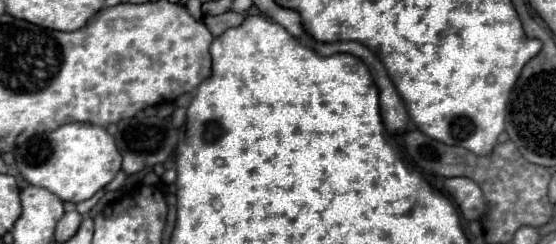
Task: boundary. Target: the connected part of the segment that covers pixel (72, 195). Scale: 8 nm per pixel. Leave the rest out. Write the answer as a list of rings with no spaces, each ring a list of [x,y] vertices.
[[[66,123],[50,133],[34,135],[22,143],[16,153],[16,167],[20,175],[36,187],[44,187],[62,201],[86,201],[100,191],[120,171],[122,157],[116,149],[114,137],[98,125]]]

